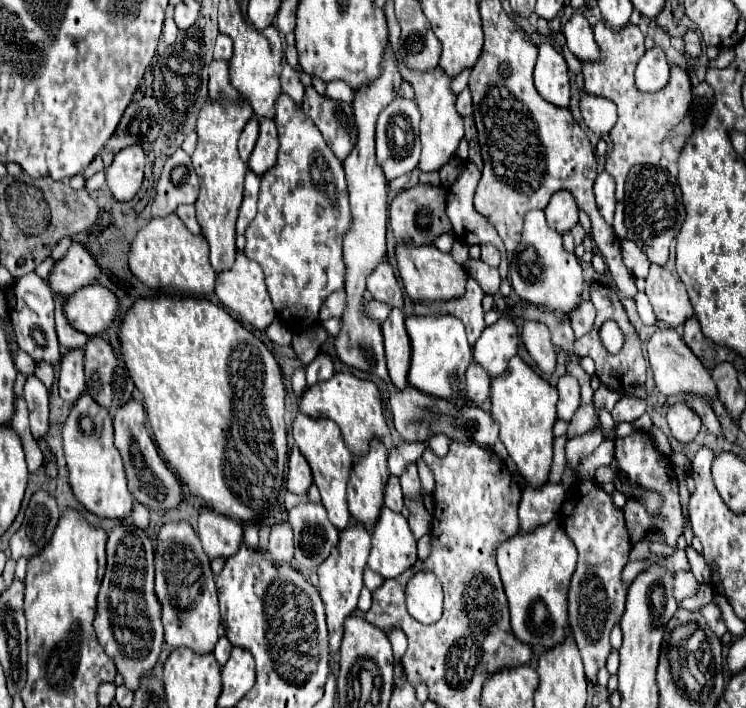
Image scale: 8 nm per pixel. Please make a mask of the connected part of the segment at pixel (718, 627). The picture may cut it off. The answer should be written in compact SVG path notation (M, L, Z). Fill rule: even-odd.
M715 599L709 605L701 607L701 613L707 619L707 623L711 625L711 629L717 633L717 637L721 637L727 631L725 623L723 623L723 617L721 617L721 611L719 611L719 603Z

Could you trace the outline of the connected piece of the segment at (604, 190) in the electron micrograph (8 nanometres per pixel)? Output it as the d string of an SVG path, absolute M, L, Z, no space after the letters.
M607 171L599 173L595 179L595 199L597 207L607 223L613 223L613 213L615 213L615 181Z

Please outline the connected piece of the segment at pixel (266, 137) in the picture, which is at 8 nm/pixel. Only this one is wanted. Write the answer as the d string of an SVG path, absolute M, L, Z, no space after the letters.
M271 119L259 121L259 139L253 149L253 157L249 159L249 169L255 175L267 173L271 167L275 167L277 151L279 151L279 139L277 139L277 127Z

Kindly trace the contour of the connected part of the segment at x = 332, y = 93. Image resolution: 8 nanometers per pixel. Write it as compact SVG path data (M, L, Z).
M331 81L331 83L327 85L327 95L329 95L329 99L335 99L335 101L353 103L353 89L351 89L347 83Z

